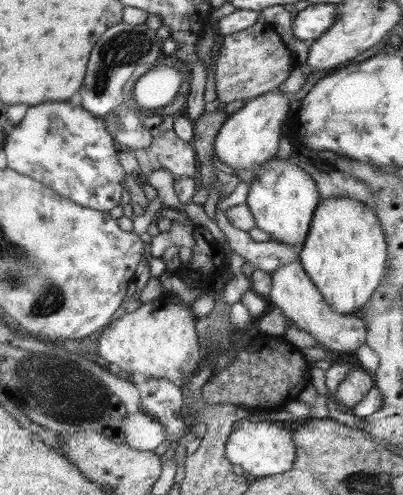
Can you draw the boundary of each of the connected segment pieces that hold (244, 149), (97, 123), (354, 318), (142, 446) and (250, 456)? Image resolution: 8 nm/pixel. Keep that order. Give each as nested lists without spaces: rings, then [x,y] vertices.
[[[276,88],[267,94],[250,99],[242,108],[230,115],[218,131],[214,143],[216,157],[226,166],[234,168],[234,171],[256,169],[266,160],[276,157],[283,136],[281,129],[290,110],[288,94],[282,94],[278,90],[279,88]]]
[[[46,102],[28,110],[26,118],[16,126],[16,130],[6,140],[8,168],[22,172],[52,188],[54,192],[84,206],[100,212],[109,212],[120,204],[124,192],[126,171],[118,161],[118,147],[114,133],[107,130],[104,122],[80,105],[66,102]]]
[[[300,260],[282,264],[271,274],[272,291],[269,293],[270,300],[276,307],[287,316],[290,323],[298,329],[310,334],[321,348],[328,352],[338,354],[354,353],[367,338],[365,323],[358,314],[339,314],[324,301],[324,297],[306,274]]]
[[[141,410],[128,413],[122,419],[124,444],[142,452],[155,452],[156,448],[167,440],[164,425],[154,418],[150,419]]]
[[[246,418],[236,423],[233,432],[224,446],[224,455],[230,464],[241,466],[245,475],[251,479],[261,479],[292,470],[296,460],[296,446],[293,442],[294,422],[278,422],[277,420],[257,420]]]

